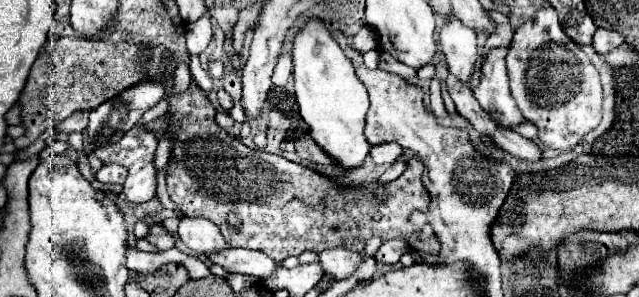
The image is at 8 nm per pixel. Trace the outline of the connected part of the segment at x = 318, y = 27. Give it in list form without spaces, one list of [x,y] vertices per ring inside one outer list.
[[[310,17],[304,21],[292,41],[292,59],[298,107],[302,119],[310,127],[312,139],[332,155],[340,167],[350,169],[362,165],[370,151],[364,137],[364,117],[370,107],[368,91],[364,89],[364,83],[358,81],[352,61],[340,49],[324,19]]]

